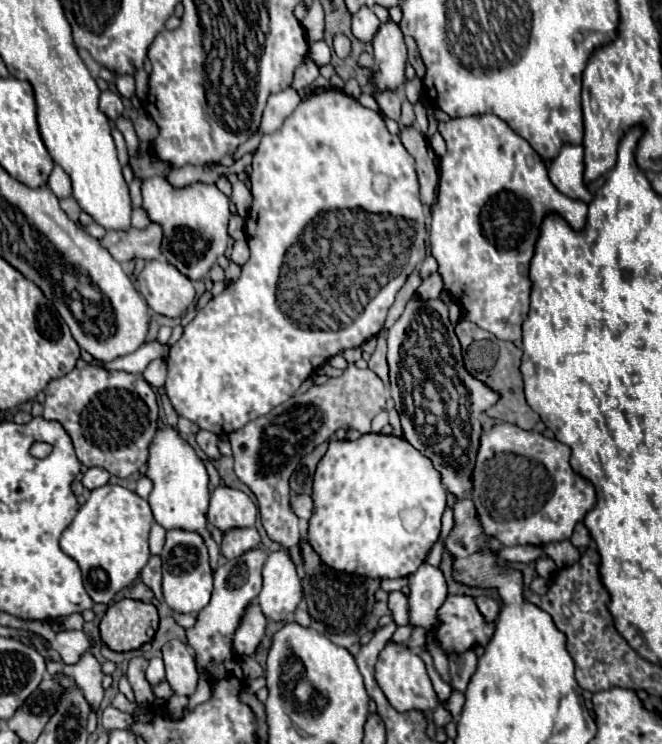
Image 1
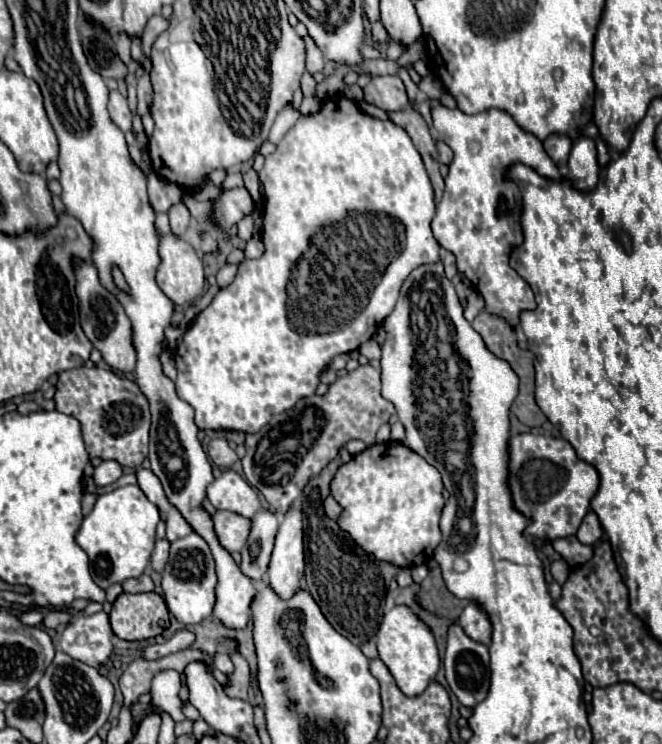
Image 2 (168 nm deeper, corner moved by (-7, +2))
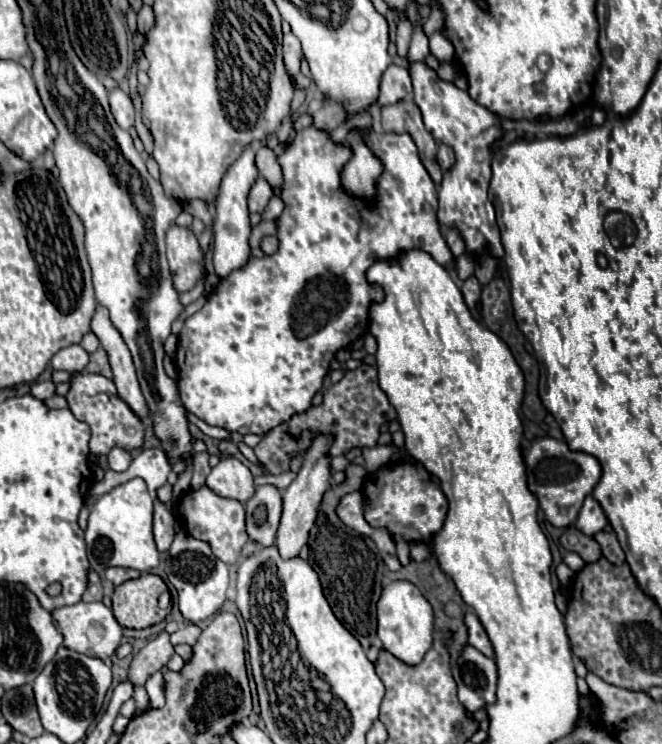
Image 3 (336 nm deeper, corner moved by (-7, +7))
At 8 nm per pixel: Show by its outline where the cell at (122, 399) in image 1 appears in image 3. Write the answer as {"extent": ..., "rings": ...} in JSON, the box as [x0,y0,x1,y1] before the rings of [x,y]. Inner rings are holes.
{"extent":[66,373,144,455],"rings":[[[72,373],[70,377],[70,391],[66,395],[68,409],[74,413],[76,419],[84,421],[92,429],[90,437],[90,453],[94,455],[108,455],[110,449],[122,447],[126,451],[138,451],[144,445],[144,421],[118,397],[116,385],[112,379],[100,375],[100,373]],[[126,425],[134,427],[136,431],[132,435],[126,433]]]}

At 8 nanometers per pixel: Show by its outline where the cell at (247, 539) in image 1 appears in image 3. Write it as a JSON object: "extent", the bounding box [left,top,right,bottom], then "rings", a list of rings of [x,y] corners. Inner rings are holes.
{"extent":[176,487,248,565],"rings":[[[202,487],[200,491],[190,491],[186,497],[182,497],[182,501],[176,507],[176,515],[182,519],[182,525],[192,537],[206,541],[212,547],[214,555],[220,561],[230,565],[240,557],[240,549],[248,541],[244,529],[244,505],[240,501],[218,497],[208,487]]]}

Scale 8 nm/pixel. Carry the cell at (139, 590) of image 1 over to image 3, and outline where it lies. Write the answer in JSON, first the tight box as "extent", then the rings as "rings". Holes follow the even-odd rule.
{"extent":[106,567,142,585],"rings":[[[110,567],[106,569],[106,577],[114,583],[114,585],[122,585],[124,581],[130,581],[130,579],[138,579],[142,573],[136,571],[136,569],[122,569],[122,567]]]}

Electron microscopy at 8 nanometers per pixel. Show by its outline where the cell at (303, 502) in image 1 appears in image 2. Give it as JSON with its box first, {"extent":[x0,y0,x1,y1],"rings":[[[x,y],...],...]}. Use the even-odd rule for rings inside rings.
{"extent":[324,496,342,520],"rings":[[[330,496],[330,498],[326,498],[326,502],[324,502],[324,512],[326,512],[328,518],[338,520],[340,514],[342,514],[342,506],[340,506],[340,504]]]}

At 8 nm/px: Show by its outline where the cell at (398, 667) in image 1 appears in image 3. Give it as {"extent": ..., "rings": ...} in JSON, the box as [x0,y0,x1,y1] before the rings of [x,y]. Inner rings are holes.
{"extent":[378,581,434,665],"rings":[[[394,581],[382,589],[378,601],[378,637],[388,653],[406,665],[418,665],[434,643],[434,615],[430,603],[410,581]]]}

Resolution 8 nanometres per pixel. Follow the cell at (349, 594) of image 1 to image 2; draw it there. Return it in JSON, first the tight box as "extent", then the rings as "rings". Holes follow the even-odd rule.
{"extent":[304,456,398,646],"rings":[[[342,456],[330,462],[330,466],[326,466],[326,470],[322,470],[318,476],[310,478],[304,488],[304,534],[308,542],[308,560],[312,560],[306,562],[306,576],[310,594],[314,596],[314,600],[322,608],[322,614],[326,614],[334,630],[344,634],[356,646],[362,646],[368,640],[376,640],[384,612],[384,596],[390,580],[398,574],[398,566],[384,560],[376,560],[374,554],[368,554],[360,546],[356,546],[354,540],[336,522],[326,518],[322,502],[330,494],[330,482],[340,466]]]}

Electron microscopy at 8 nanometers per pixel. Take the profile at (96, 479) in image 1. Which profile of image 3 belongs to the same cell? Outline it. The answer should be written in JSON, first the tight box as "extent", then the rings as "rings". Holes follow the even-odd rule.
{"extent":[108,447,132,471],"rings":[[[114,447],[110,453],[108,453],[108,467],[112,471],[126,471],[128,465],[132,463],[132,457],[128,451],[120,449],[120,447]]]}

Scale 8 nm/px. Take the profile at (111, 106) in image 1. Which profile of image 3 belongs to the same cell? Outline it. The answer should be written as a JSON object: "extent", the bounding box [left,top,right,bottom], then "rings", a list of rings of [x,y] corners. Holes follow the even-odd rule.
{"extent":[110,89,136,129],"rings":[[[122,89],[110,91],[110,107],[112,107],[112,115],[116,123],[122,129],[130,129],[134,125],[134,117],[136,117],[134,105],[132,105],[132,99]]]}

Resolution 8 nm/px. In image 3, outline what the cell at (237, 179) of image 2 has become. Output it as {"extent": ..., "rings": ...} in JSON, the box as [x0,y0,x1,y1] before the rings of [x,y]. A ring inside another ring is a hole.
{"extent":[214,147,258,277],"rings":[[[246,147],[244,153],[230,165],[226,171],[226,177],[222,177],[220,189],[214,199],[214,267],[218,277],[226,277],[230,271],[242,267],[250,257],[248,247],[248,235],[250,235],[250,219],[248,219],[248,207],[246,207],[246,195],[252,187],[252,183],[258,177],[258,169],[254,165],[254,149]]]}

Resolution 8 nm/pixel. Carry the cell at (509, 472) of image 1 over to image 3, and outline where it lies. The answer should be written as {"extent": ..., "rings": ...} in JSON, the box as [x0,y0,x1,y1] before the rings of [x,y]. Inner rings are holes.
{"extent":[522,437,602,527],"rings":[[[536,437],[530,447],[522,451],[524,463],[526,463],[526,477],[528,477],[528,489],[538,499],[540,509],[544,513],[544,519],[550,521],[554,527],[568,527],[576,521],[578,511],[582,507],[582,501],[586,495],[592,493],[594,485],[598,483],[602,471],[596,457],[588,453],[576,453],[570,451],[568,445],[560,439],[552,437]],[[566,507],[566,513],[560,513],[560,509]]]}

